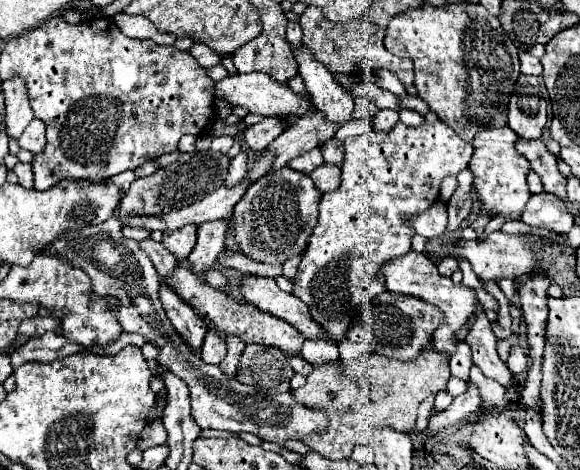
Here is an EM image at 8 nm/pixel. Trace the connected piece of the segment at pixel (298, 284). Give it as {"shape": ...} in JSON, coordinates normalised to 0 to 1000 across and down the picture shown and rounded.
{"shape":[[[684,257],[674,279],[640,279],[619,291],[598,291],[595,300],[595,347],[588,355],[584,402],[557,415],[550,432],[550,470],[540,487],[533,521],[512,568],[505,594],[505,628],[516,632],[536,662],[536,674],[571,726],[588,726],[605,696],[609,662],[616,649],[633,645],[664,619],[660,602],[647,594],[653,560],[681,551],[709,530],[709,491],[695,474],[698,462],[719,457],[750,432],[757,419],[757,394],[771,372],[788,372],[816,334],[812,304],[788,291],[788,283],[767,262],[729,262],[722,270],[702,270]]]}

